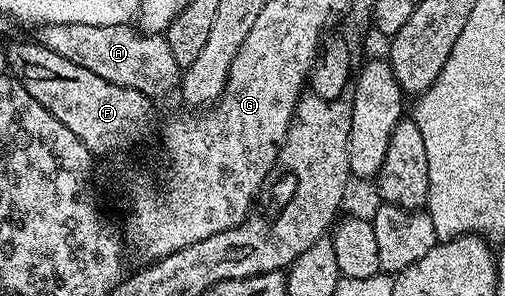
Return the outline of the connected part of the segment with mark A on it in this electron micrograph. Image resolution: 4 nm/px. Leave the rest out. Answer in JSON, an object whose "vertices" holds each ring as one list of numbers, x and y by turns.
{"vertices":[[79,22,70,24,42,24,36,29,36,43,47,46,47,50,55,50,55,54,67,58,67,62,75,62,75,66,83,66,83,70,91,70,91,74,99,74,99,78,107,78,107,82,115,82,115,86,123,86,131,90,139,90,150,98,165,96,181,83,182,69,175,62,175,54,171,54,171,46,164,35,150,34,138,30,129,24,119,26,83,26]]}

